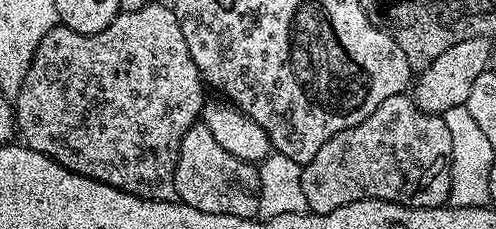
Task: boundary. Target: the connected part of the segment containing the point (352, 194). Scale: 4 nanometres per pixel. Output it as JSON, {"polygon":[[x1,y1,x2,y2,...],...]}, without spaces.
{"polygon":[[407,92,398,95,390,95,386,103,381,103,371,115,366,115,362,123,350,127,346,131,338,131,326,143,322,143,318,155,314,155,312,161,307,161,302,167,302,195,306,195,306,203,309,210,313,213,329,213,338,207,346,207,346,203,355,201,365,201,366,199,378,199,379,201,389,201,398,203,405,207,414,207,415,209,438,209,447,202,450,193,450,171,449,165,452,164,452,144,450,143,450,127,446,127,443,116,438,113,427,113,416,106,415,100]]}

